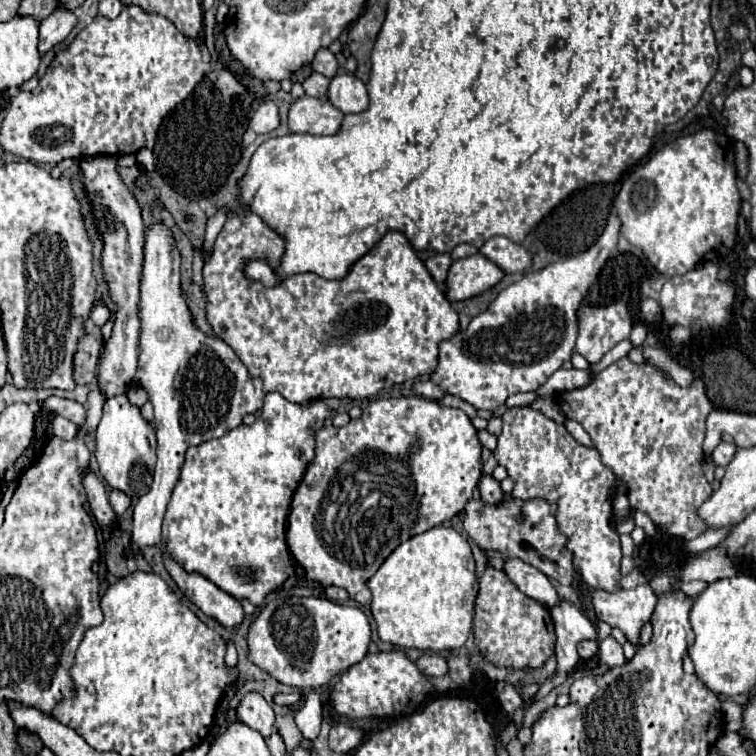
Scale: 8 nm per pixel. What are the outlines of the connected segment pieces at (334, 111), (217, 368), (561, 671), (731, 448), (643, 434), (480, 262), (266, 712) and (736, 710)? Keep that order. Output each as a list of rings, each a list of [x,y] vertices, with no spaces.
[[[301,97],[293,101],[289,111],[289,129],[293,133],[309,135],[335,135],[341,129],[343,113],[329,101],[319,101],[315,97]]]
[[[155,225],[145,239],[145,263],[141,279],[141,337],[139,367],[135,385],[149,393],[155,409],[157,431],[157,467],[151,489],[137,501],[131,521],[131,545],[125,557],[137,557],[145,547],[161,541],[161,523],[171,491],[179,479],[179,467],[187,447],[199,445],[213,437],[223,437],[239,427],[247,413],[263,407],[265,391],[261,377],[251,377],[241,359],[221,339],[211,339],[193,325],[191,311],[185,305],[179,287],[179,251],[167,227]]]
[[[561,601],[553,613],[553,623],[555,623],[555,635],[557,635],[557,645],[555,645],[555,657],[557,657],[557,672],[553,678],[544,682],[539,691],[532,697],[533,702],[537,702],[545,697],[553,689],[561,685],[567,675],[573,671],[577,665],[577,643],[583,639],[597,639],[597,627],[583,617],[583,613],[567,601]]]
[[[719,443],[711,455],[711,459],[721,465],[721,467],[727,467],[729,461],[733,459],[733,455],[737,453],[737,447],[733,443]]]
[[[623,357],[623,359],[615,361],[613,365],[609,365],[605,371],[597,373],[587,387],[573,389],[573,391],[565,391],[565,393],[561,393],[561,395],[557,397],[557,401],[559,401],[559,407],[561,407],[561,411],[565,413],[565,417],[567,417],[567,419],[573,419],[573,421],[579,421],[579,423],[583,425],[583,429],[591,435],[597,451],[601,453],[601,461],[603,461],[615,475],[619,475],[619,471],[621,471],[621,479],[623,479],[625,485],[627,485],[627,497],[629,497],[631,509],[633,509],[633,511],[643,511],[643,513],[647,513],[647,515],[651,517],[651,521],[655,523],[659,535],[663,535],[665,539],[671,537],[671,539],[691,541],[691,539],[695,539],[697,535],[701,535],[701,533],[705,533],[705,531],[709,529],[709,525],[705,525],[705,521],[701,521],[697,509],[699,509],[699,507],[711,497],[711,493],[713,493],[711,485],[707,483],[707,479],[705,479],[705,475],[703,475],[703,449],[701,449],[703,439],[705,439],[705,419],[707,419],[707,415],[711,413],[713,405],[711,405],[711,401],[707,399],[705,389],[703,389],[703,383],[701,383],[699,379],[695,379],[695,383],[693,383],[691,387],[681,389],[673,379],[665,379],[663,373],[661,373],[657,367],[653,367],[653,365],[649,365],[649,363],[637,365],[637,363],[629,361],[629,357]]]
[[[481,253],[453,261],[445,283],[447,299],[463,301],[463,299],[481,295],[491,287],[495,287],[503,277],[505,277],[503,269]]]
[[[259,693],[245,695],[237,709],[237,715],[245,725],[259,731],[265,739],[269,739],[273,733],[277,733],[275,713],[273,713],[271,705]]]
[[[725,699],[725,701],[721,701],[723,705],[721,705],[721,709],[723,709],[723,715],[725,715],[725,725],[727,725],[727,729],[729,731],[739,731],[741,733],[741,725],[743,725],[743,721],[741,721],[741,713],[743,713],[743,707],[741,705],[737,705],[735,701],[729,701],[729,699]]]

